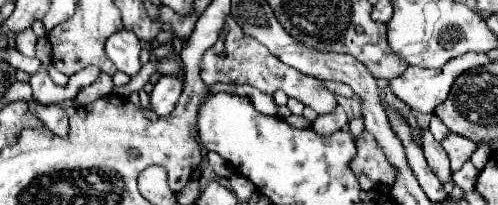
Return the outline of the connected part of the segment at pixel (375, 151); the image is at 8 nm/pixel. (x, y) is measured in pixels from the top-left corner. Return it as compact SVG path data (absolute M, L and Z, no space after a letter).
M364 133L360 139L356 139L356 147L358 153L350 163L354 175L366 175L376 185L392 185L396 169L388 163L382 149L376 145L374 137L370 133Z

